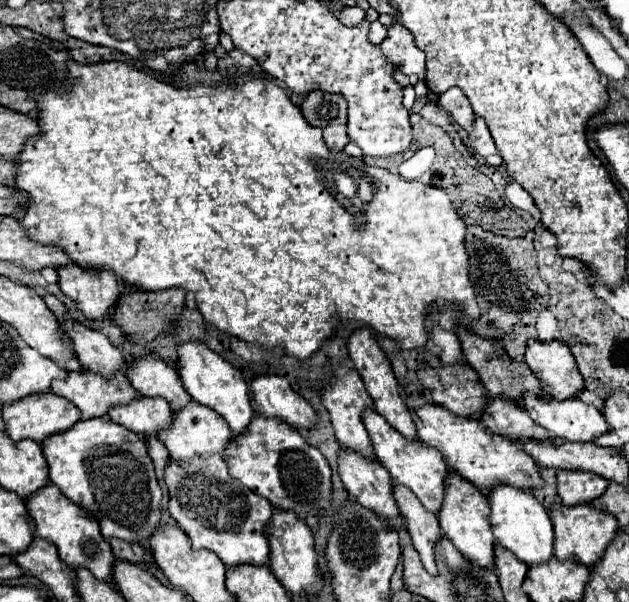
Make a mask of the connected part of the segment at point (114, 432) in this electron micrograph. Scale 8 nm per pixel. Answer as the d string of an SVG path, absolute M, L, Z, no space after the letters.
M98 417L78 421L60 437L42 441L42 451L50 469L50 483L86 509L98 521L104 537L140 545L148 543L160 525L162 489L142 437L122 429L122 425L114 425L108 417Z

